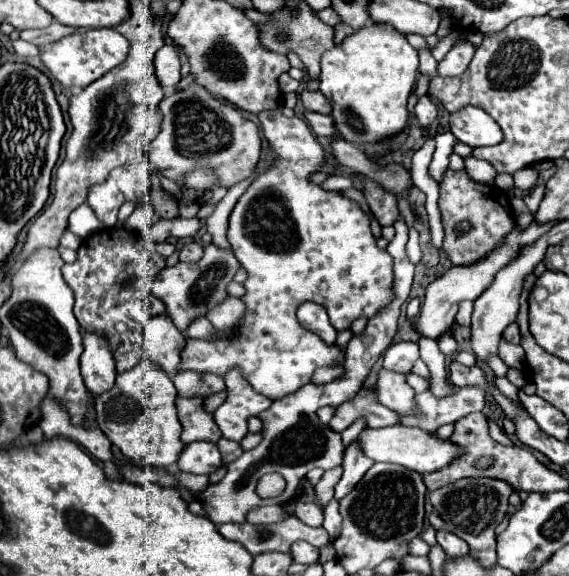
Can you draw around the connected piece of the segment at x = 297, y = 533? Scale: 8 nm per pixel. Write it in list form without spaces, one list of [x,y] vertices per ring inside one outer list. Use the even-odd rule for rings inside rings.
[[[293,501],[285,503],[285,509],[287,509],[289,517],[281,523],[275,523],[275,525],[225,523],[219,527],[219,533],[229,541],[241,543],[251,555],[259,555],[259,553],[267,553],[267,551],[285,553],[285,551],[289,551],[291,543],[297,539],[303,539],[317,549],[331,543],[331,539],[323,527],[313,529],[293,515],[293,509],[295,509]]]

